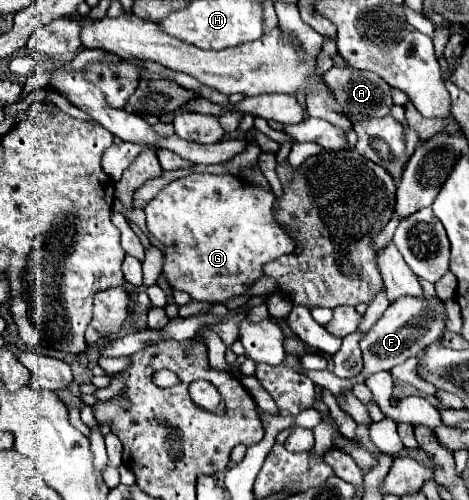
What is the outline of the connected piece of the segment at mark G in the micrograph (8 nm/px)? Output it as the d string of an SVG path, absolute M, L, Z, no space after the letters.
M191 173L183 179L165 185L155 199L145 205L147 229L165 245L163 275L173 289L187 291L191 299L223 303L233 295L241 295L261 273L261 265L277 259L279 255L291 253L295 249L293 241L285 231L273 221L273 199L271 191L253 187L251 183L235 175L211 175L211 173Z

